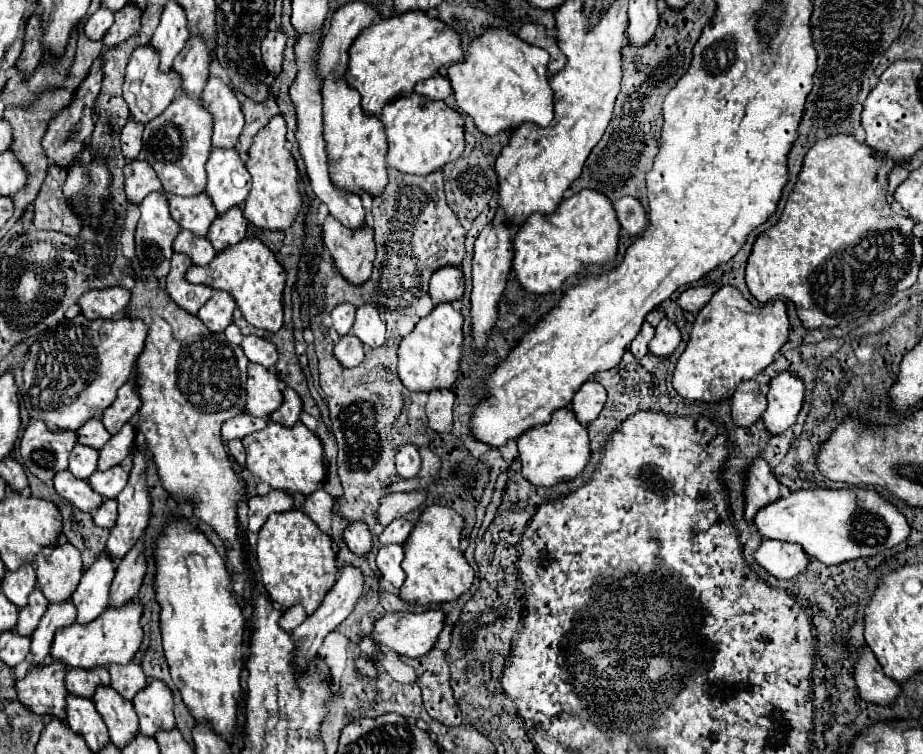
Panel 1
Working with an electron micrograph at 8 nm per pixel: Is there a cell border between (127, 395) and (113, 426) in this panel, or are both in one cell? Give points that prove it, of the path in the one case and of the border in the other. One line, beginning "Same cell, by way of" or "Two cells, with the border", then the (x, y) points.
Same cell, by way of (113, 423)

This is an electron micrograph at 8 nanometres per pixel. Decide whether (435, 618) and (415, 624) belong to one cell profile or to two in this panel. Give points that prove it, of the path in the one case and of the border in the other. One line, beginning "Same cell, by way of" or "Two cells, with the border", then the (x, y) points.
Same cell, by way of (427, 616)

